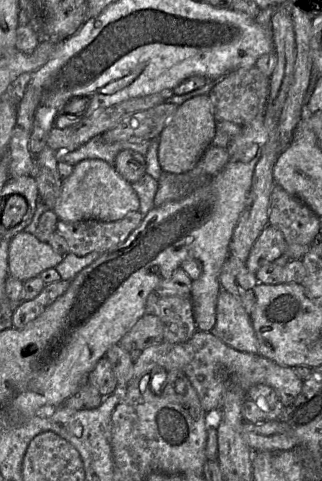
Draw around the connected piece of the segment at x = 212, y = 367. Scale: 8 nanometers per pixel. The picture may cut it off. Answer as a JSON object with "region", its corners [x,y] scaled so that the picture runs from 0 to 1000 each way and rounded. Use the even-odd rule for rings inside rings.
{"region":[[[612,686],[568,713],[503,711],[472,717],[441,728],[413,761],[410,790],[441,786],[481,765],[565,771],[606,807],[640,859],[658,850],[683,854],[693,823],[720,802],[767,813],[786,800],[832,800],[857,813],[879,844],[904,842],[941,807],[941,790],[919,780],[910,765],[857,757],[804,736],[742,732],[693,713],[661,688]]]}

